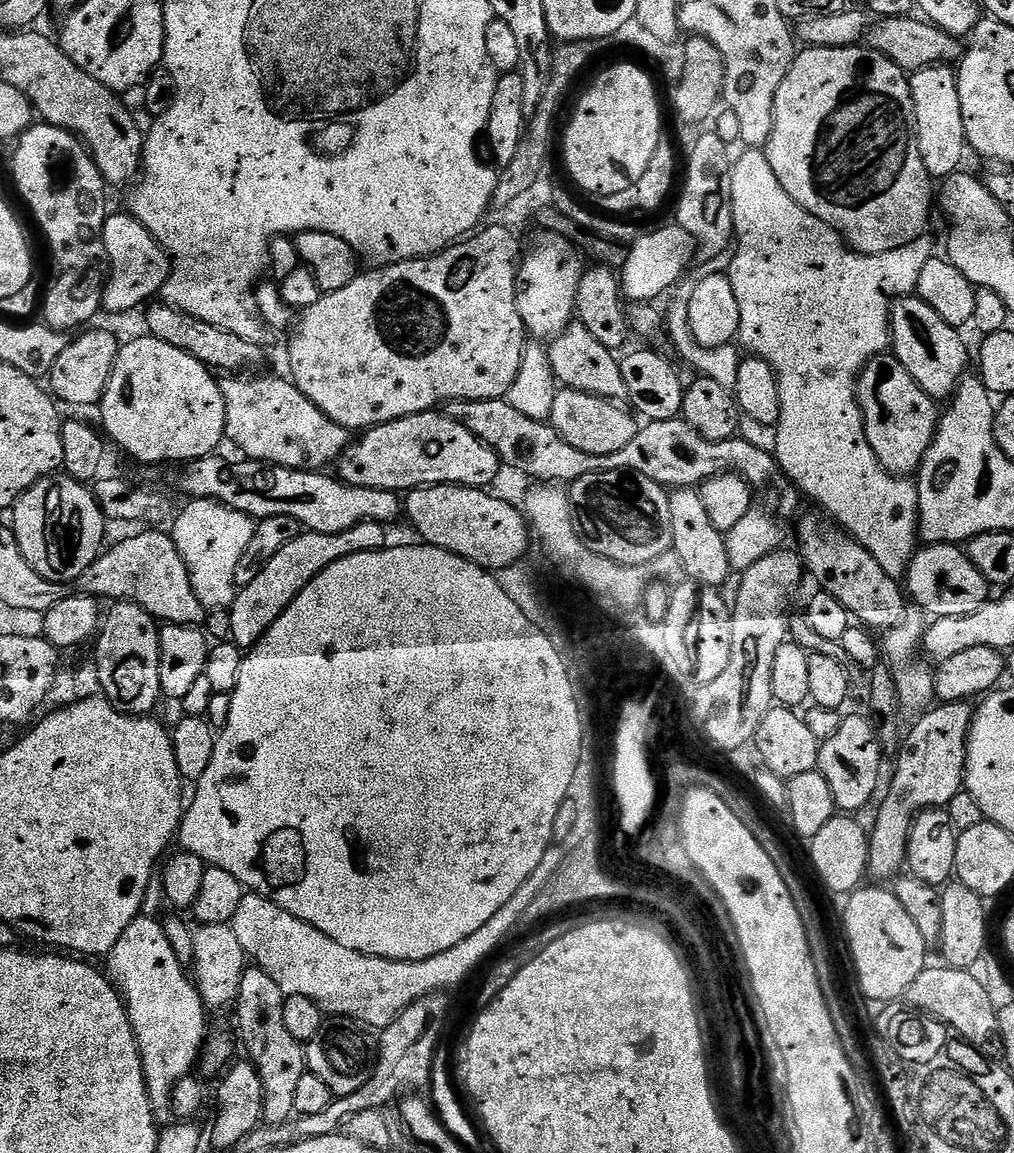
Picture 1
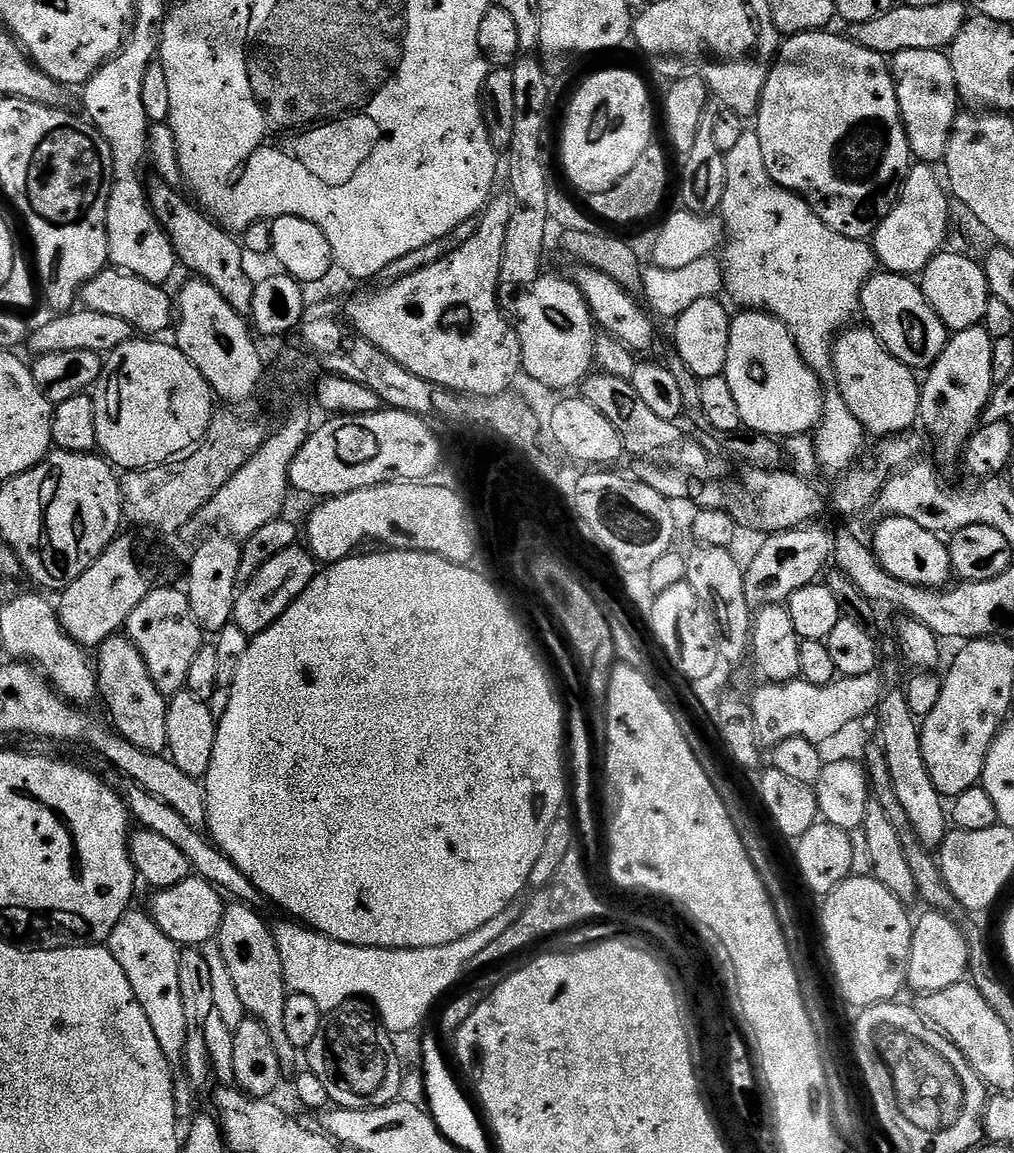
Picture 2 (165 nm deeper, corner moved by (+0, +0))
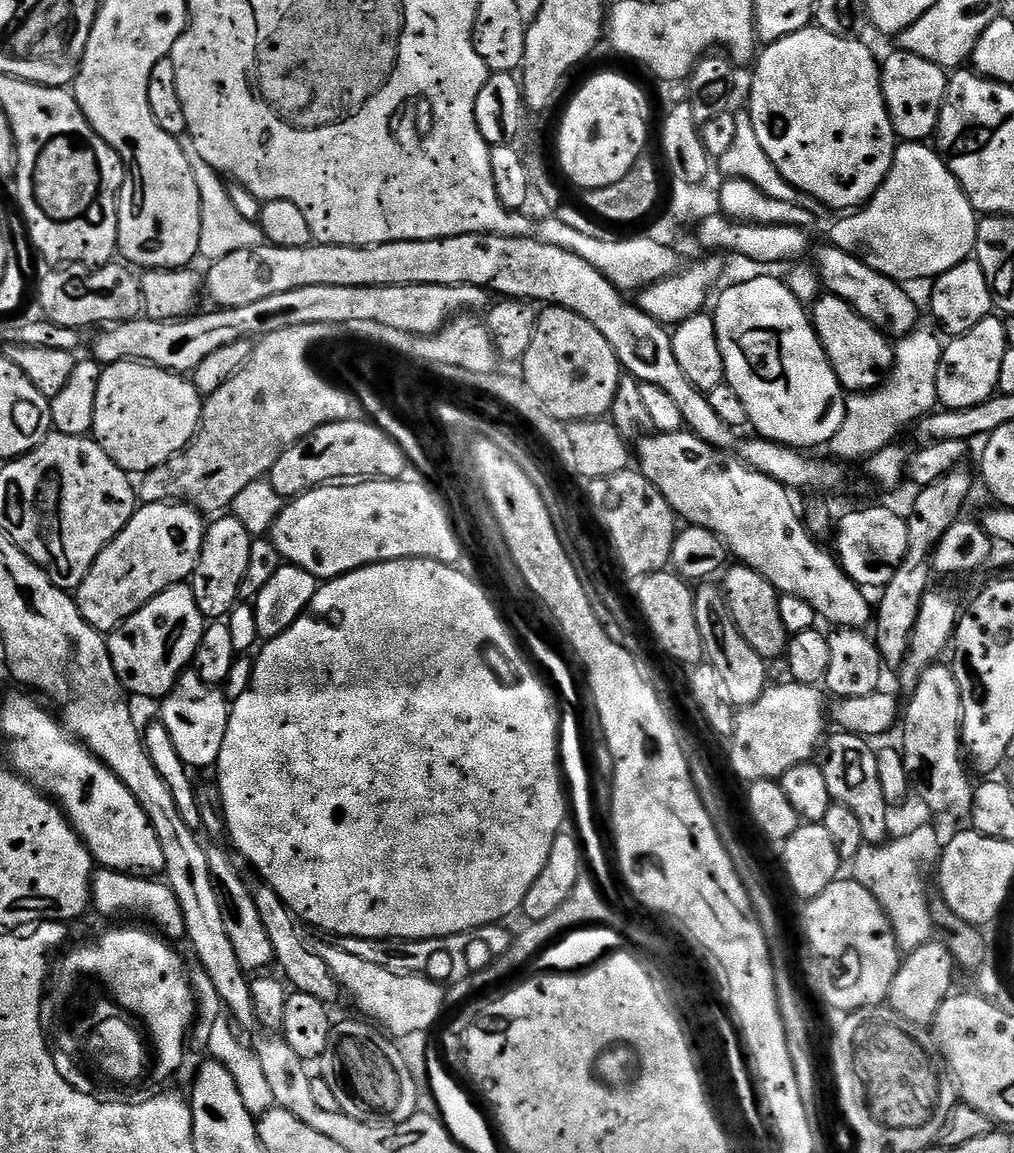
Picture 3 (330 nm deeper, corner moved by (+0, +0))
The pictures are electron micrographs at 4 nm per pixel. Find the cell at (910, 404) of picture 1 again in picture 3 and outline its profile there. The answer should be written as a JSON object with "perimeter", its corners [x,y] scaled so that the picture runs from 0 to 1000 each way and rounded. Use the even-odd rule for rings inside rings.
{"perimeter":[[[820,255],[810,256],[800,265],[799,277],[831,337],[837,341],[853,341],[873,331],[880,321],[882,304],[881,299],[876,299],[877,292],[873,289],[847,274],[830,258]]]}

